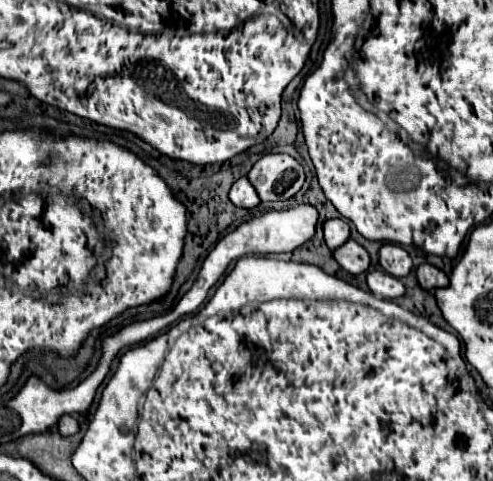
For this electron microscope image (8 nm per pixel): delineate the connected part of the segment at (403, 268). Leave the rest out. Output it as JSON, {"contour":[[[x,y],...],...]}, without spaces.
{"contour":[[[384,243],[378,251],[380,255],[380,265],[386,273],[394,275],[394,277],[404,277],[410,273],[412,269],[412,259],[410,255],[400,247],[400,245],[392,245],[392,243]]]}

